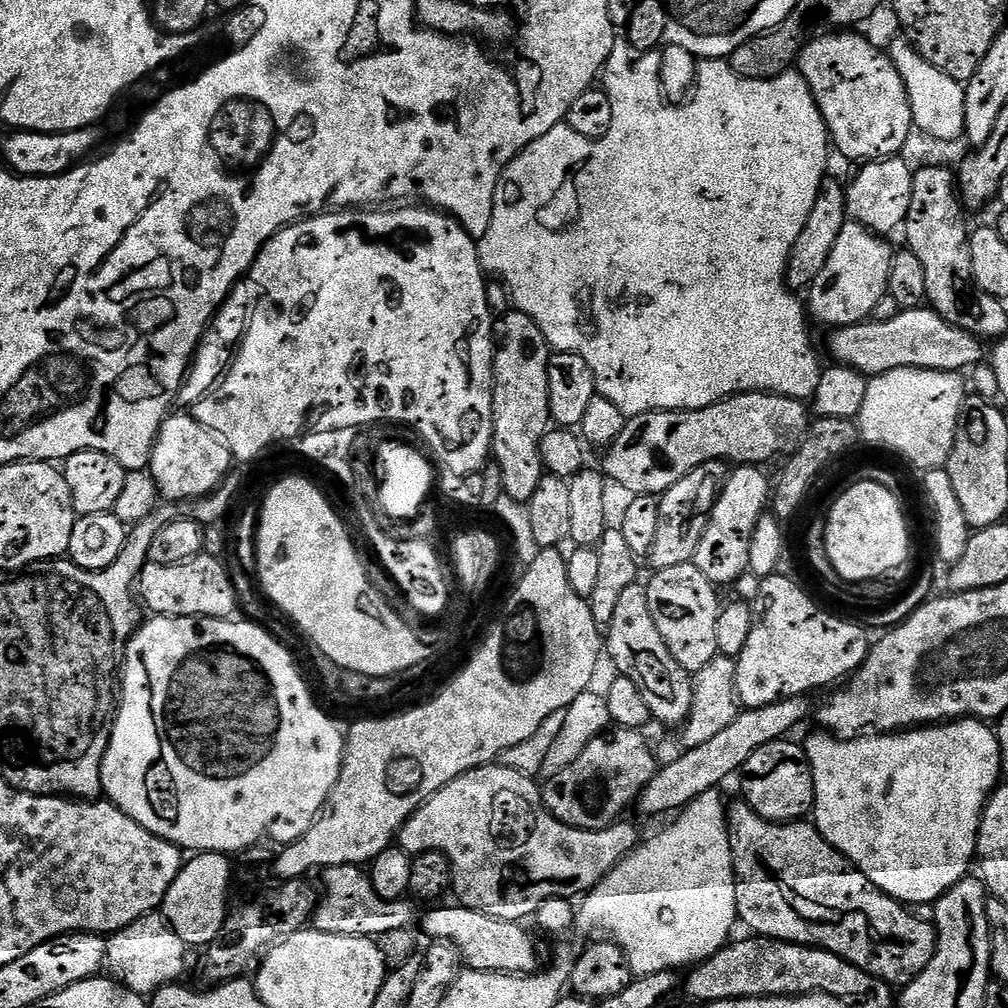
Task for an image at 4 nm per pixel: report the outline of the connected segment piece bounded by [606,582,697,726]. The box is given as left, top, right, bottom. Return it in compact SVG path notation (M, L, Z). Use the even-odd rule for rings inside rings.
M637 582L618 597L614 618L610 618L606 629L606 656L616 663L616 672L630 678L642 690L646 706L650 706L653 721L660 724L683 725L689 719L693 704L697 703L697 689L693 677L670 654L658 626L654 626L654 614L650 614L648 589Z

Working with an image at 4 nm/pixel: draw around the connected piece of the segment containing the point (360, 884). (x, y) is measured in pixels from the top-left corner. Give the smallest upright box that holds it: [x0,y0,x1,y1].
[314,864,417,938]

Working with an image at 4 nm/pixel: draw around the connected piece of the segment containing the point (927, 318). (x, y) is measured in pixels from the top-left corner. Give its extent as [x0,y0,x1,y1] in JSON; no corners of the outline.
[832,307,981,378]

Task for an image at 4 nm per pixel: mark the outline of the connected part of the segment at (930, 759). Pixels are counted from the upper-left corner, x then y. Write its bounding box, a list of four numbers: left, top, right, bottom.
[806,722,1002,902]

